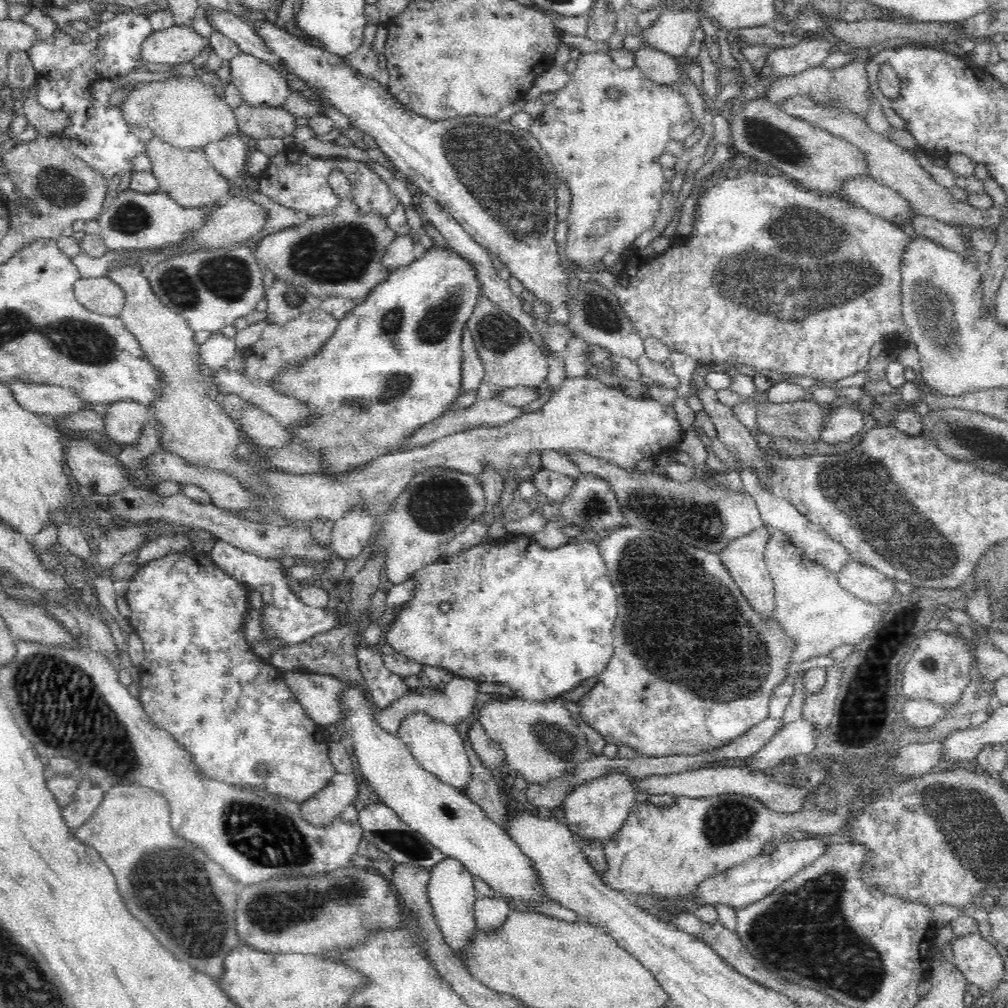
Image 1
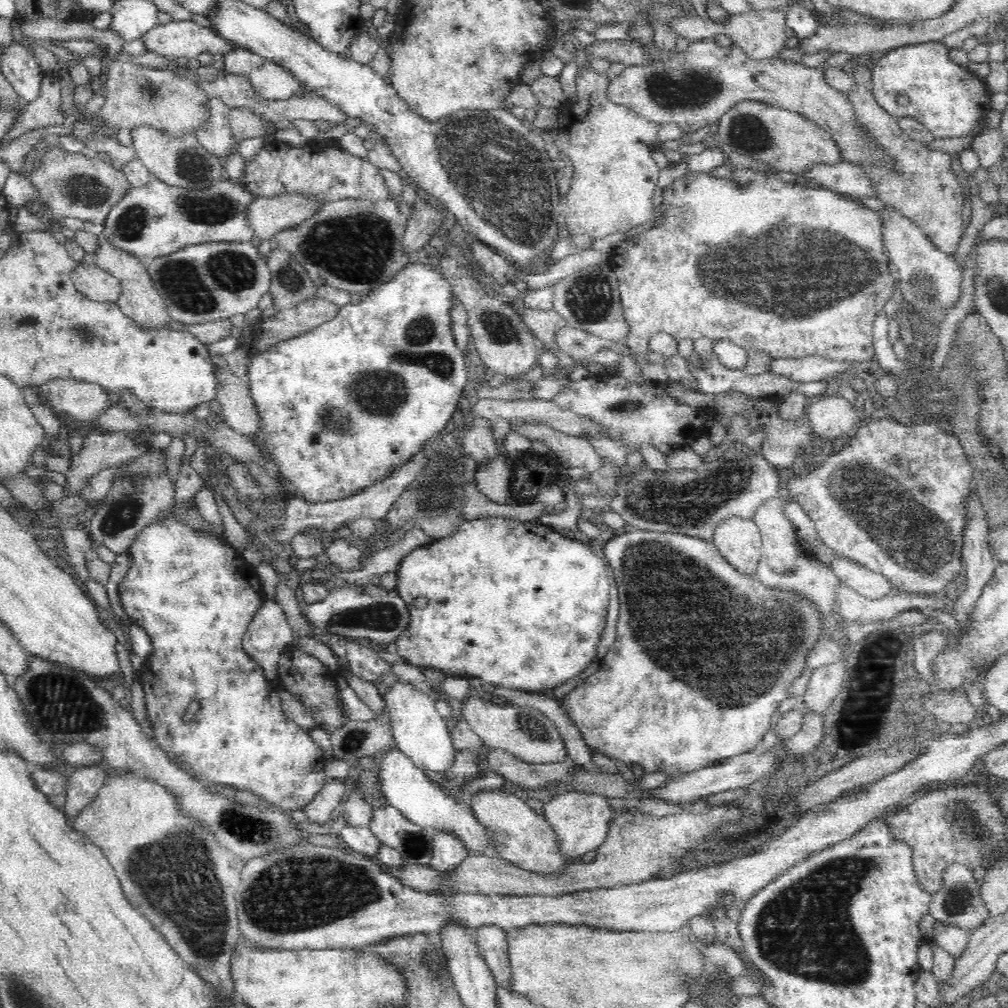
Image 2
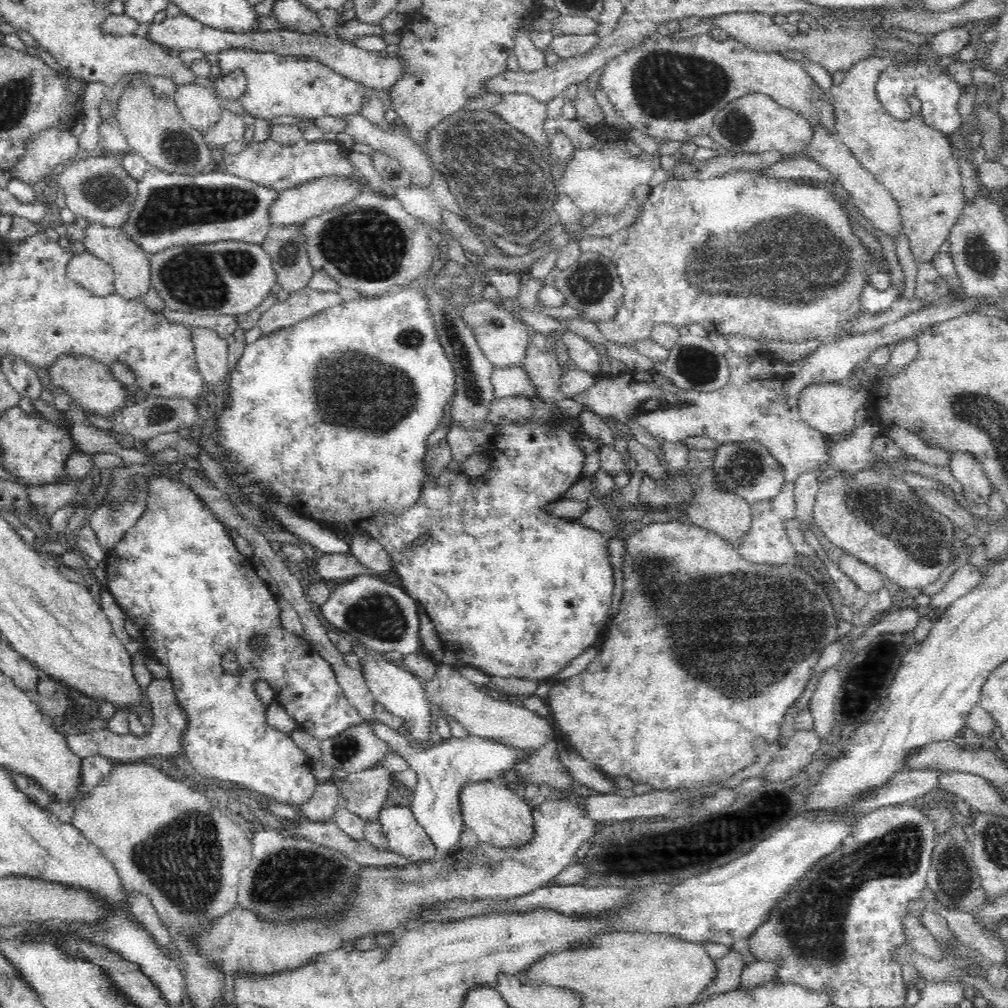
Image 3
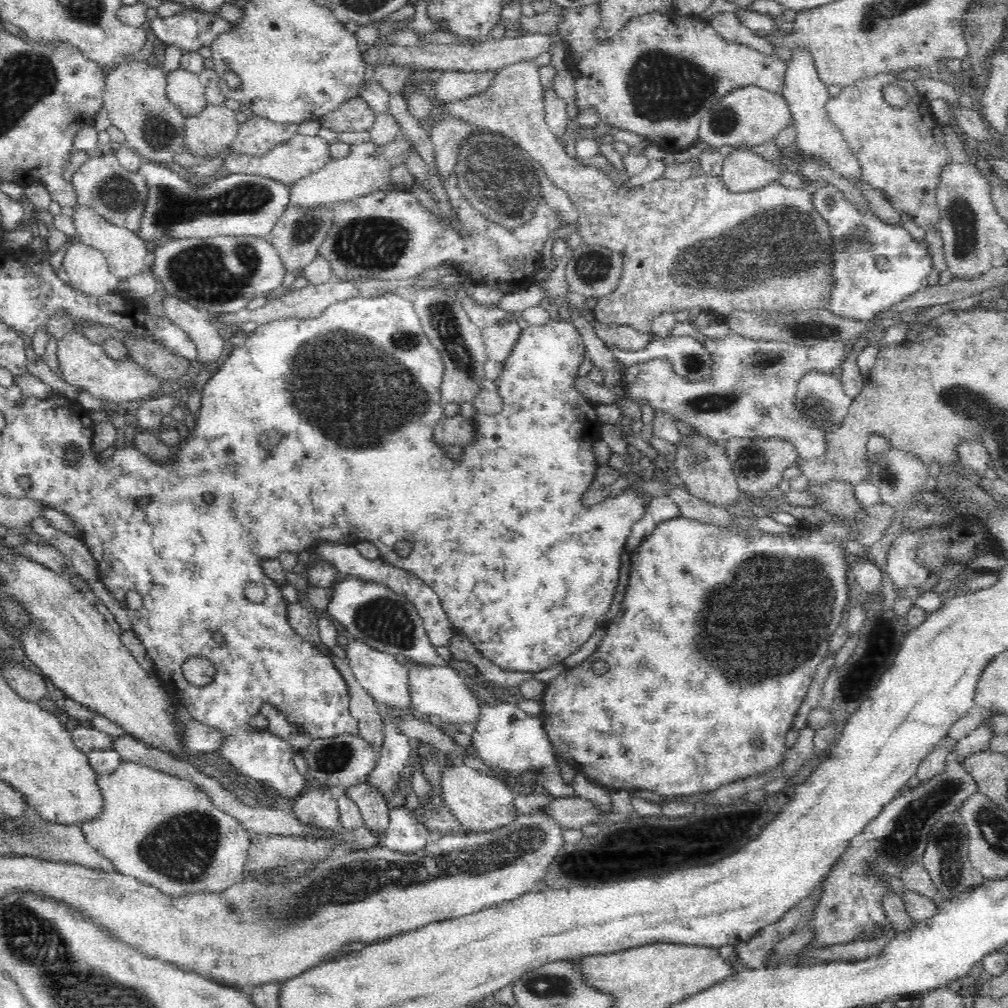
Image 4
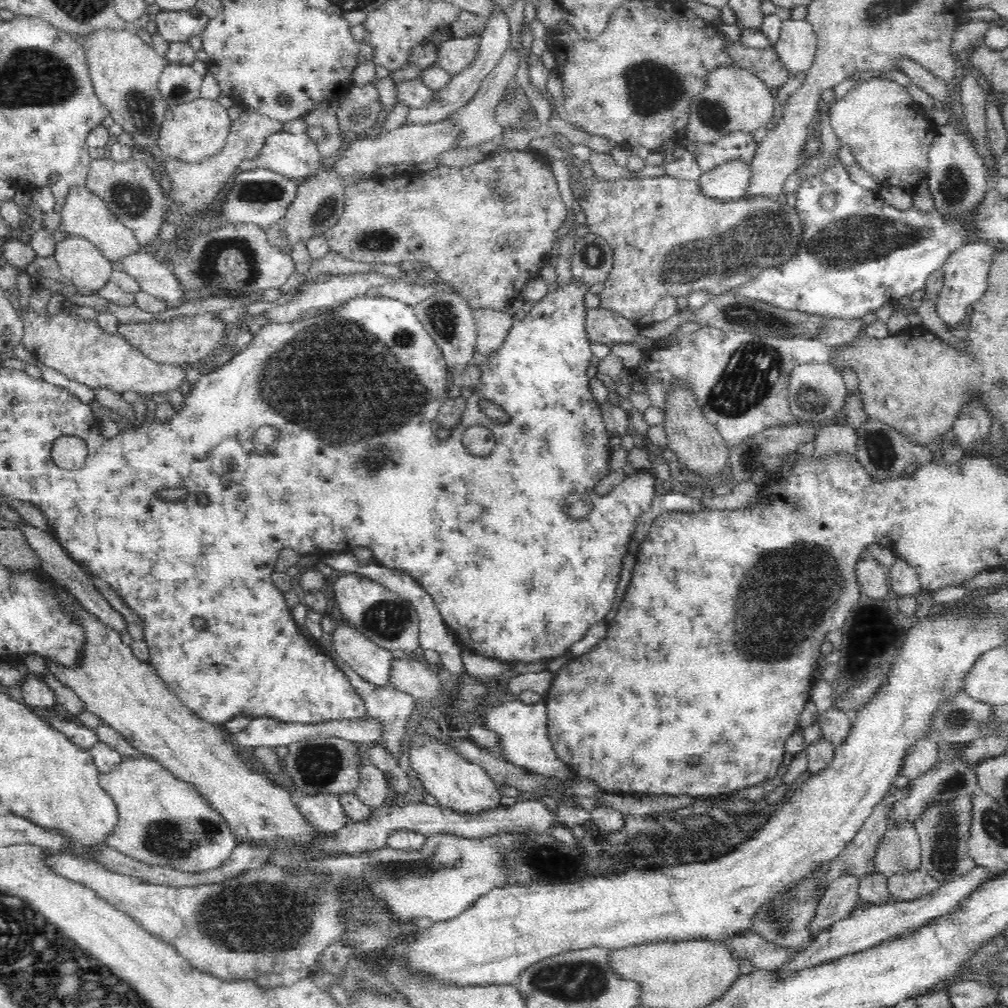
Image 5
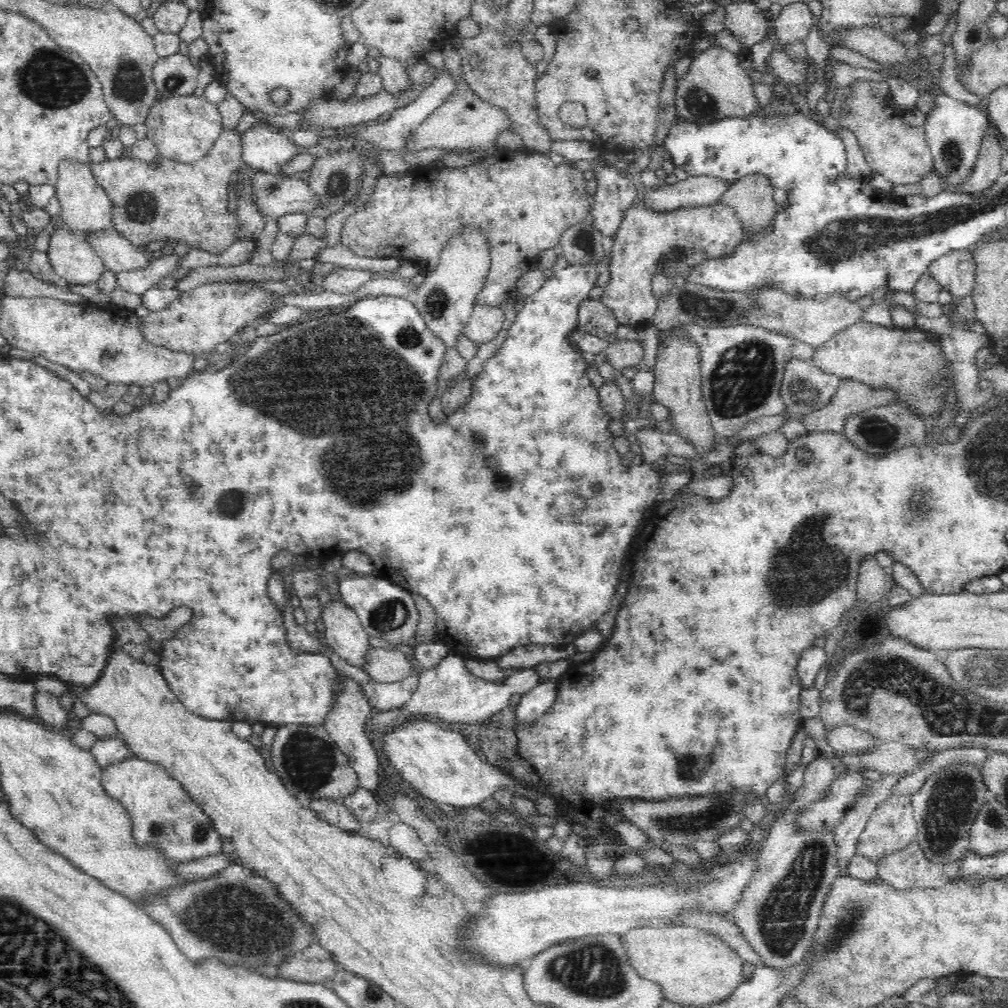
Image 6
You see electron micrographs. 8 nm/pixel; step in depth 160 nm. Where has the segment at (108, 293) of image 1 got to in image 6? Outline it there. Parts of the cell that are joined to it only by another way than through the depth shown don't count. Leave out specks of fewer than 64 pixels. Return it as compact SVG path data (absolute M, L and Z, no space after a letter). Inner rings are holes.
M66 228L52 234L47 257L54 272L72 284L94 284L106 271L103 258L84 235Z

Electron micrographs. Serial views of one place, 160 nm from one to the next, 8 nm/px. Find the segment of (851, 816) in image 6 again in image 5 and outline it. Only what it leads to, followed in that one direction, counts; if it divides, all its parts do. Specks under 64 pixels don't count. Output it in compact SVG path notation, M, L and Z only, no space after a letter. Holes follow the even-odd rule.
M842 875L829 886L825 886L816 906L816 914L808 922L812 939L829 929L835 922L848 918L850 913L859 906L861 902L859 886L859 879L852 875Z

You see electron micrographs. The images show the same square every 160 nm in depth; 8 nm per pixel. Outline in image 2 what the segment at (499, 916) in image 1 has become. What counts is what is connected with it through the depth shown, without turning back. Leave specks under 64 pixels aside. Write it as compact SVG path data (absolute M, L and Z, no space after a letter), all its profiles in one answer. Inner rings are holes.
M484 924L474 931L479 953L485 958L499 987L510 989L511 966L507 943L508 932L496 924Z

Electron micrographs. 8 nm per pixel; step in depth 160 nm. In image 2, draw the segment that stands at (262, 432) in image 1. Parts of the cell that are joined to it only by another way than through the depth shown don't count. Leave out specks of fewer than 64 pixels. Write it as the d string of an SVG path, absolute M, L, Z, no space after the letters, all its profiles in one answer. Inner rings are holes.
M225 357L212 359L219 366L217 399L222 405L223 420L234 429L234 432L258 440L261 433L261 418L251 395L249 381L234 376Z

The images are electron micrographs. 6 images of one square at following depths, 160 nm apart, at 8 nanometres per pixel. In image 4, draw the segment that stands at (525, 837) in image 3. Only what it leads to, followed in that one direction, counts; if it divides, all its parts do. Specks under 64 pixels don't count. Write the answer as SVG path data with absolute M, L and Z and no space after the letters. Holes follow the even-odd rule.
M454 765L444 772L441 780L443 804L456 817L465 833L482 834L513 823L520 814L514 804L513 788L503 779L491 776L487 772L469 768L469 765Z

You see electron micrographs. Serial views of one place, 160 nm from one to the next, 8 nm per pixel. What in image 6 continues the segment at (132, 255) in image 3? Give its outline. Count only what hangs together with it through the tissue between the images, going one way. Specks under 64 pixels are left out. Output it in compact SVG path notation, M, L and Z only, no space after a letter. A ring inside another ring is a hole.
M66 160L60 165L58 176L55 197L60 203L59 216L64 222L64 228L84 235L84 238L87 238L90 233L115 230L110 197L94 179L90 164L82 165L82 163Z

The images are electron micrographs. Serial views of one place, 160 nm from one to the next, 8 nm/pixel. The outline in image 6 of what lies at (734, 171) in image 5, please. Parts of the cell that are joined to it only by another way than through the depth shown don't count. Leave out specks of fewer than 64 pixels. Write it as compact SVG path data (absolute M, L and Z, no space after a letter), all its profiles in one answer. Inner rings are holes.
M692 176L673 185L662 184L645 196L645 204L654 210L711 205L721 202L732 182L717 176Z

